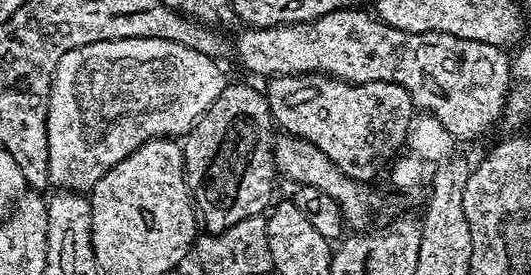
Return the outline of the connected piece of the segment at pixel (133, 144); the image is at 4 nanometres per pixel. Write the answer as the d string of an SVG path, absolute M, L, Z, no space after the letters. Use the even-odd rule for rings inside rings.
M116 39L115 41L92 43L91 45L68 51L68 55L64 55L60 59L50 84L50 110L46 120L50 185L62 191L73 191L83 195L89 194L94 190L96 183L103 175L108 171L112 171L112 167L116 167L116 163L128 159L128 155L132 155L132 151L136 151L144 143L155 141L157 137L167 139L185 138L191 127L202 118L204 111L208 111L208 107L212 107L212 103L216 103L218 96L226 90L228 78L222 74L222 69L217 65L218 63L215 58L204 55L192 47L184 47L180 43L172 43L168 39Z

